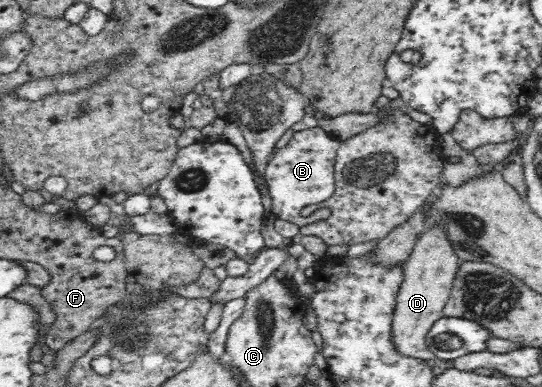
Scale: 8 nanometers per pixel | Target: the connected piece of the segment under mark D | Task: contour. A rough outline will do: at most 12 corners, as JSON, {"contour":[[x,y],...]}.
{"contour":[[437,225],[402,264],[391,341],[435,359],[426,336],[460,261]]}

